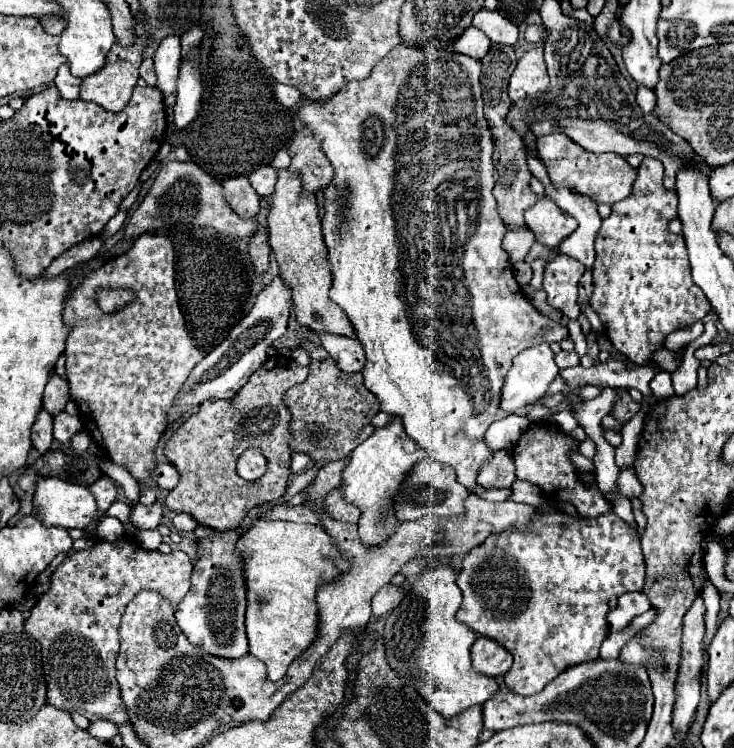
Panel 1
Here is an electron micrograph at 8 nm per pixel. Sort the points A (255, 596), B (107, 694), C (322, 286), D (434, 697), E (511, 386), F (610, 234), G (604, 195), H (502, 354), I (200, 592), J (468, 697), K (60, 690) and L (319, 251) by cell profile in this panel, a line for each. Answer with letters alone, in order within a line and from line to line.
A
B K
C L
D J
E
F
G
H
I

